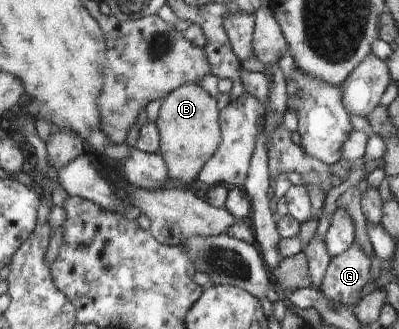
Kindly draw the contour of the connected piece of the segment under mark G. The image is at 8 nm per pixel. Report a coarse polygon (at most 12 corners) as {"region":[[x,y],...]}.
{"region":[[354,241],[330,259],[318,291],[354,309],[371,287],[372,257]]}

